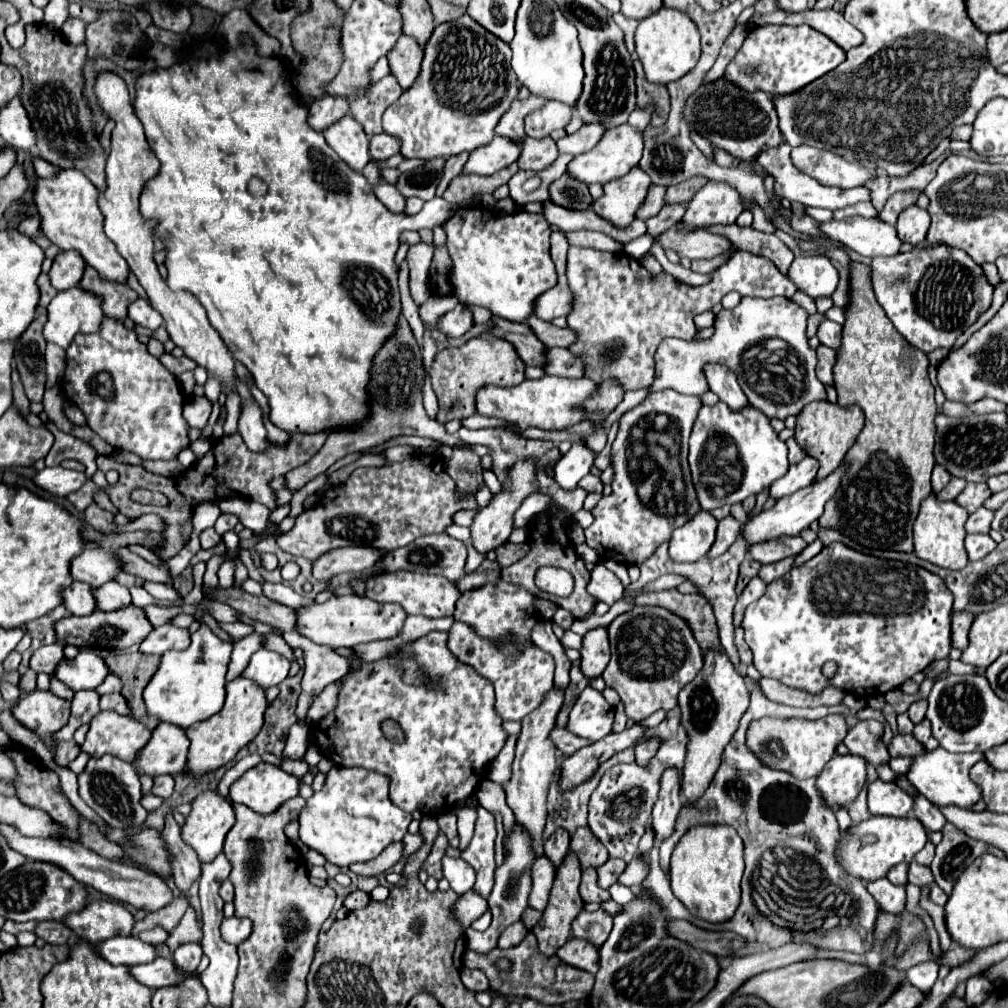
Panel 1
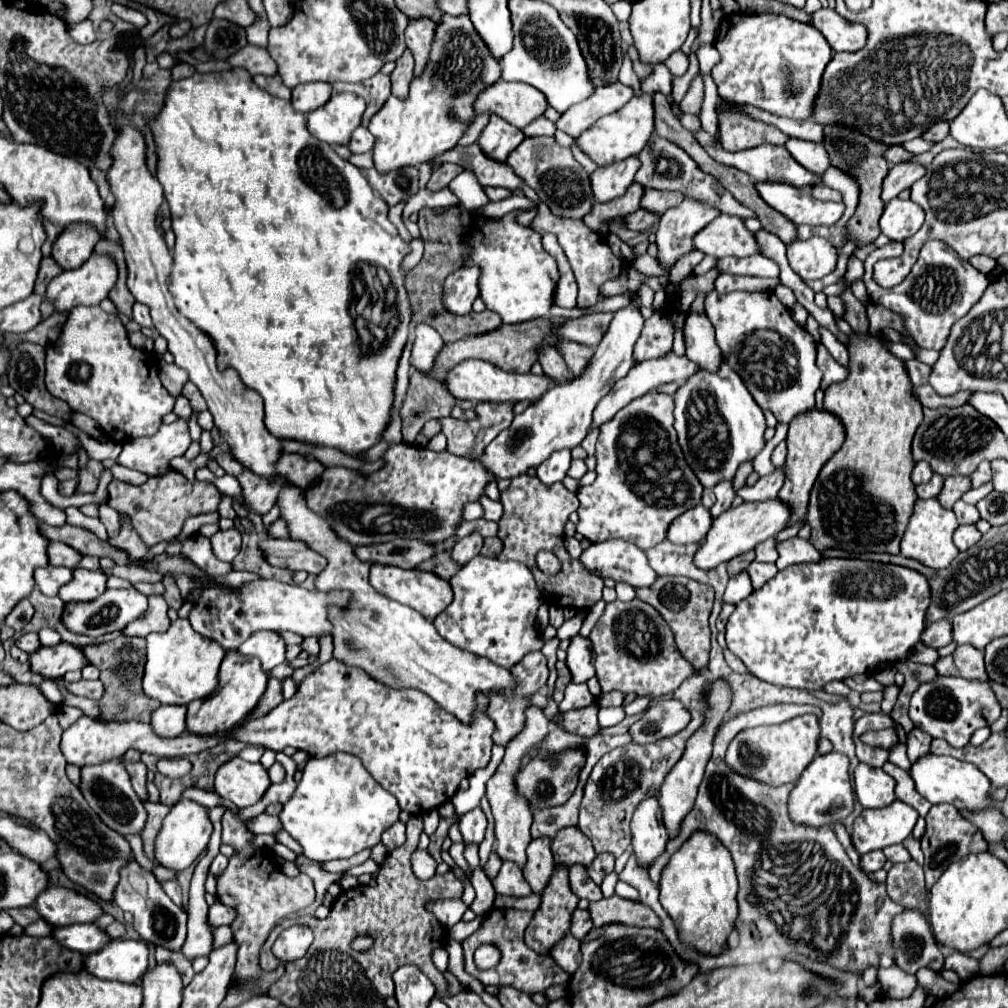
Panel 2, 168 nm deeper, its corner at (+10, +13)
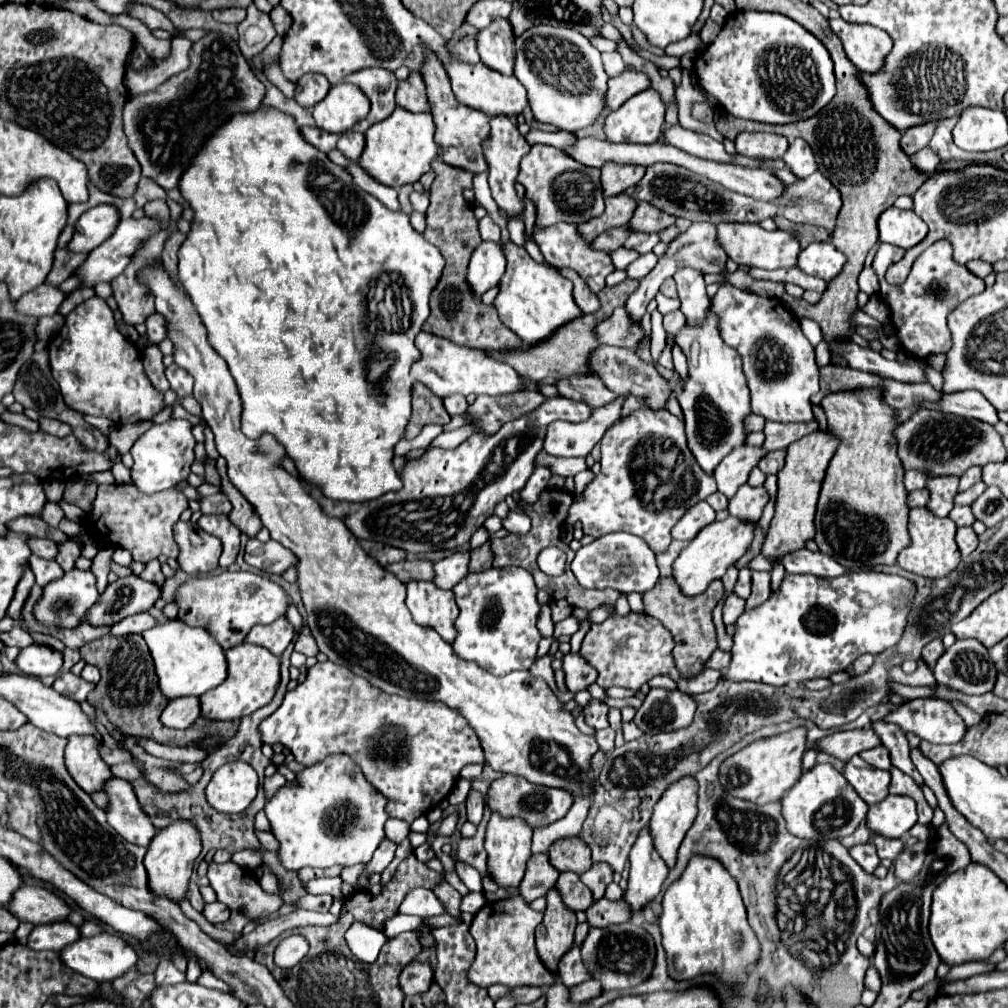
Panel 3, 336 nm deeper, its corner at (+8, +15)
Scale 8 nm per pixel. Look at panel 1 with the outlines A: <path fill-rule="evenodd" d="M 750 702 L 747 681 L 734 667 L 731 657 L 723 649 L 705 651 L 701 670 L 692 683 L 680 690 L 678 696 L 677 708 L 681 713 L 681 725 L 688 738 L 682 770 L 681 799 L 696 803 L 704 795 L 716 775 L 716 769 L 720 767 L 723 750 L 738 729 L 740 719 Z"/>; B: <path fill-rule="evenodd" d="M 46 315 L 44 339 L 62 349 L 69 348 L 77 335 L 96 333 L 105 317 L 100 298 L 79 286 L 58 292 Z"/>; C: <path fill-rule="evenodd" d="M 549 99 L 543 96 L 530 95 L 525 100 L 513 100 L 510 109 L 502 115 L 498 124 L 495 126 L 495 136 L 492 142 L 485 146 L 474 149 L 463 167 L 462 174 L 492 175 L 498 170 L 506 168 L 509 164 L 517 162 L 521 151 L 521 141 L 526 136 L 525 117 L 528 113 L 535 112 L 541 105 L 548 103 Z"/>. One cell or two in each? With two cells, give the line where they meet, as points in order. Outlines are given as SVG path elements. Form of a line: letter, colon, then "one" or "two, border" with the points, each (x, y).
A: one
B: one
C: two, border (495, 135), (504, 136), (519, 142)

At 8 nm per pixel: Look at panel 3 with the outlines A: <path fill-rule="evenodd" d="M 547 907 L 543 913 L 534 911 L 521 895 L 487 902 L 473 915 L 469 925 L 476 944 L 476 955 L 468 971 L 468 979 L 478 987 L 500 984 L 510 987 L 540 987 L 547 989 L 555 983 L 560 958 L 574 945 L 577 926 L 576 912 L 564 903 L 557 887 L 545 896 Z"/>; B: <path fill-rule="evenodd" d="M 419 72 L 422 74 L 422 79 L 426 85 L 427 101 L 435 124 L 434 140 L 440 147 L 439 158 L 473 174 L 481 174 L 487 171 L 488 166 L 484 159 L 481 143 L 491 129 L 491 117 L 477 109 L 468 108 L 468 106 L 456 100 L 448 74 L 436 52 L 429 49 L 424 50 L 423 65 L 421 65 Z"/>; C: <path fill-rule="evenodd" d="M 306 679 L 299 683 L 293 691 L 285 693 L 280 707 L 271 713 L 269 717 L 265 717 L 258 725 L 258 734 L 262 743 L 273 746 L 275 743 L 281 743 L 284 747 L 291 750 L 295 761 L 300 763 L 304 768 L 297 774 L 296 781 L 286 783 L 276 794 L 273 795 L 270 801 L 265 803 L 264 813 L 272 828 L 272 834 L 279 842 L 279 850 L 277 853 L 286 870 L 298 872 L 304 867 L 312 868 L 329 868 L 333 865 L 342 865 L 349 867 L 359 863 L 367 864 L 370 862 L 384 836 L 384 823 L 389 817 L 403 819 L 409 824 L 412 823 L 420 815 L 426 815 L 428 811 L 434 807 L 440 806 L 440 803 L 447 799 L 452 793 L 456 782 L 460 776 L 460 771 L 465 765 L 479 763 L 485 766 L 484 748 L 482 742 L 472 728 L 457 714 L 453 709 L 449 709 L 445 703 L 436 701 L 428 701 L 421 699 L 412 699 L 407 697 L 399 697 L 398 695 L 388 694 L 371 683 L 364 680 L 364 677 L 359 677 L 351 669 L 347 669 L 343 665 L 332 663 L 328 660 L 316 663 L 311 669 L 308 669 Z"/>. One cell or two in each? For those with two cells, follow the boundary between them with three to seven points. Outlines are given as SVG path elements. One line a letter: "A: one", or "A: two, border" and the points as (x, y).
A: two, border (543, 913), (542, 919), (534, 929), (534, 945), (537, 956), (556, 972)
B: one
C: two, border (304, 767), (330, 753), (347, 753), (367, 780), (387, 799), (386, 812), (389, 816)

